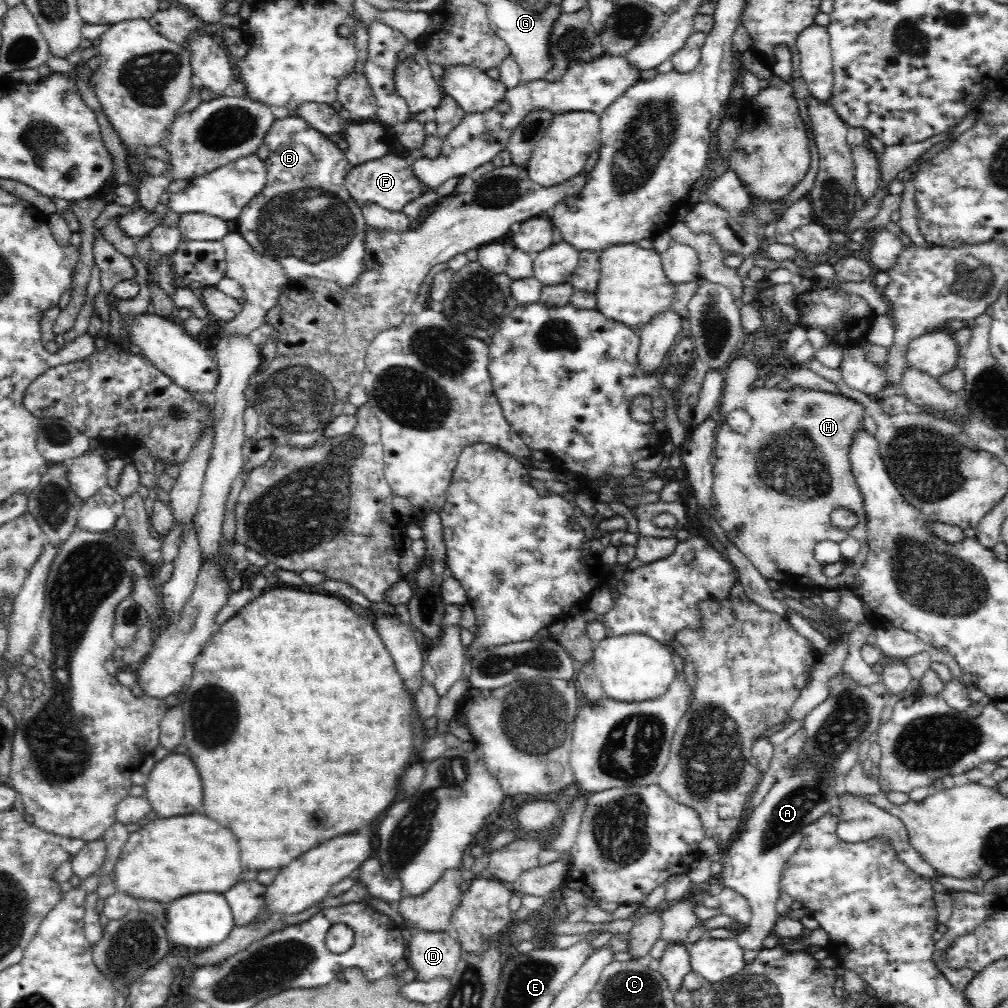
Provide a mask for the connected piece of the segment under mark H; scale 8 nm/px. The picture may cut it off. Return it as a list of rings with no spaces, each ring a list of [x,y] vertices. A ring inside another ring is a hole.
[[[736,358],[725,368],[722,394],[716,409],[718,424],[714,436],[716,442],[713,443],[713,452],[717,458],[713,466],[713,497],[716,500],[714,518],[725,530],[728,538],[737,530],[737,533],[732,535],[732,543],[778,590],[797,595],[805,594],[812,586],[821,587],[823,590],[838,590],[846,581],[852,580],[869,555],[863,498],[851,471],[849,459],[854,433],[862,427],[864,407],[858,401],[842,394],[803,387],[790,387],[787,390],[774,387],[754,388],[752,380],[748,380],[748,370],[750,374],[756,374],[750,368],[756,364],[744,360],[746,358]],[[736,408],[746,410],[751,416],[751,427],[744,435],[726,424],[727,414]],[[836,508],[853,511],[858,517],[857,524],[848,531],[834,528],[830,514]],[[848,536],[852,536],[860,544],[852,564],[846,566],[833,579],[824,578],[822,565],[814,558],[814,546],[825,540],[840,544]]]

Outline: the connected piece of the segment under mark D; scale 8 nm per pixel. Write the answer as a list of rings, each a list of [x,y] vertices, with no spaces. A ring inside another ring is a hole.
[[[416,927],[409,928],[409,931],[411,938],[406,950],[406,960],[417,973],[415,979],[450,979],[463,954],[456,932],[432,932]]]

